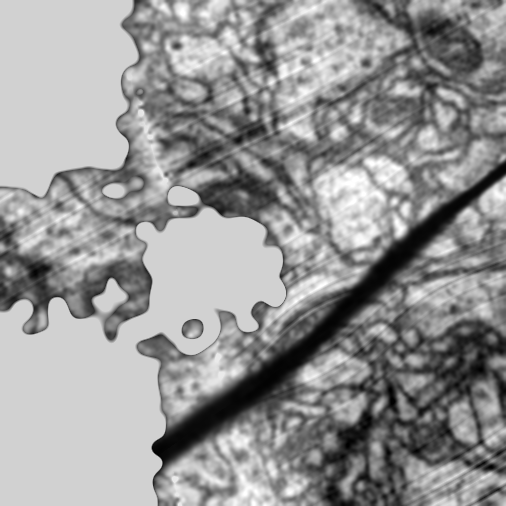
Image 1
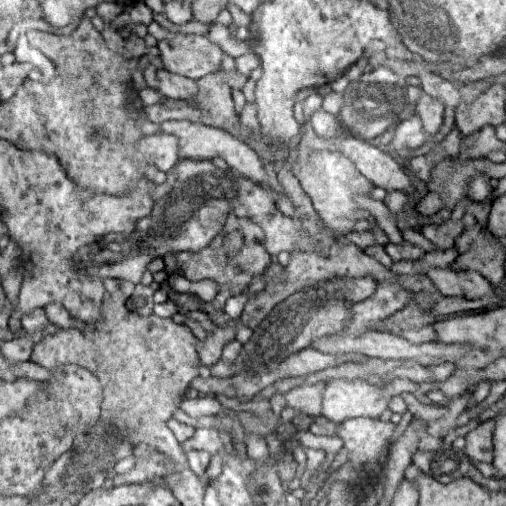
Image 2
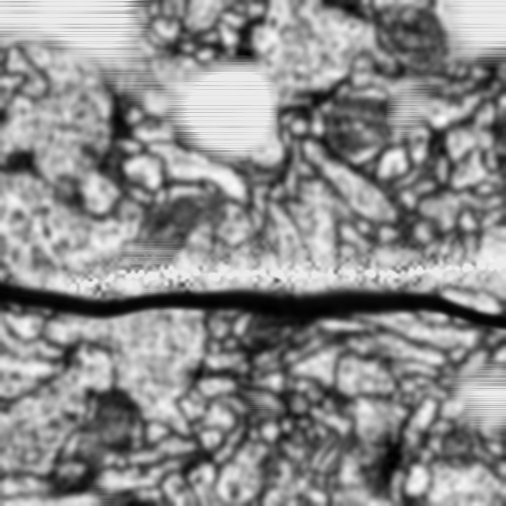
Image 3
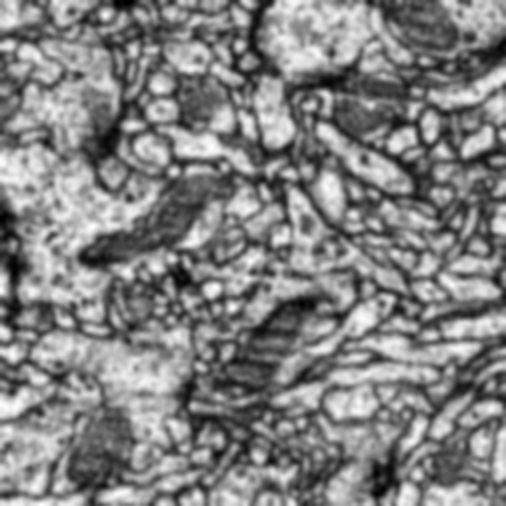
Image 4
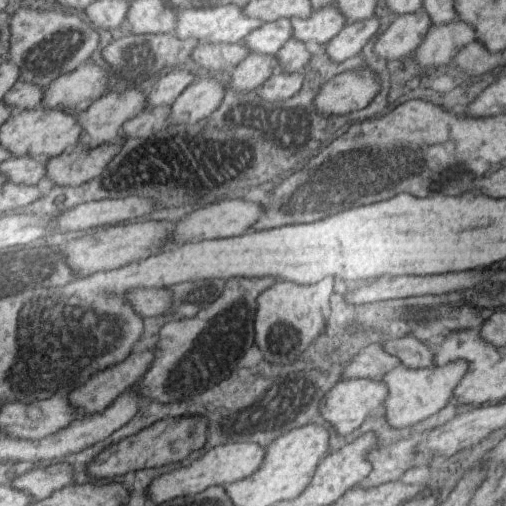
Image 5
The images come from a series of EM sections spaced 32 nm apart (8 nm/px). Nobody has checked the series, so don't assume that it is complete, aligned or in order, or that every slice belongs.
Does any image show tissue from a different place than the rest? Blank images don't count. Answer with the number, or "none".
5

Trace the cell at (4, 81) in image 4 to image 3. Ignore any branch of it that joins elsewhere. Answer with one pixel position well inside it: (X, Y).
(2, 89)

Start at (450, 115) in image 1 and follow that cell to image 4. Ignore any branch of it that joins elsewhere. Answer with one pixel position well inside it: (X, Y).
(430, 124)

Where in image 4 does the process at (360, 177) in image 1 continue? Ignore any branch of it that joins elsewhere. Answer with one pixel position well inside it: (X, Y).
(328, 194)

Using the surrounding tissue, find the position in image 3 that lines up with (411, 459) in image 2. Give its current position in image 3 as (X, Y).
(423, 440)

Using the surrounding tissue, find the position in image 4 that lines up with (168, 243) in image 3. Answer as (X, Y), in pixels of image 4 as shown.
(180, 219)

